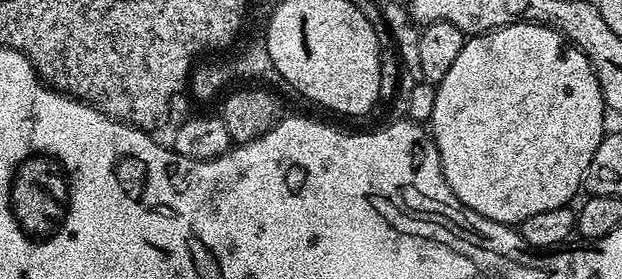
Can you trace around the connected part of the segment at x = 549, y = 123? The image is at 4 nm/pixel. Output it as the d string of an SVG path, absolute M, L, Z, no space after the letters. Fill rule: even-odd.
M521 21L514 25L506 25L497 31L487 31L485 35L471 36L465 42L462 53L458 53L454 66L450 68L450 73L446 73L446 77L442 77L442 81L436 87L430 134L438 149L444 180L446 185L450 185L454 197L458 197L462 205L474 209L474 213L490 217L490 221L519 225L526 221L526 217L534 217L534 213L550 213L550 209L569 206L573 202L571 199L576 194L581 194L584 174L590 169L590 161L594 161L594 153L598 153L598 145L606 134L604 115L606 116L606 108L602 89L588 58L554 29L544 27L541 23Z

